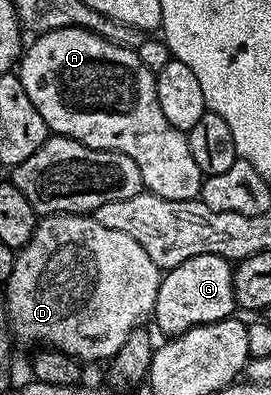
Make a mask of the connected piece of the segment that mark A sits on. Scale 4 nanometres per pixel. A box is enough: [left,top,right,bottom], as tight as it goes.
[19,28,203,200]

